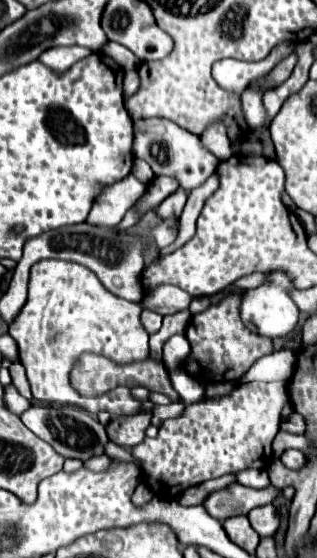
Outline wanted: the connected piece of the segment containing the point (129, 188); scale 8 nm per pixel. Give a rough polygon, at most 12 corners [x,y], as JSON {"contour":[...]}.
{"contour":[[133,174],[105,187],[88,222],[118,226],[147,185]]}

